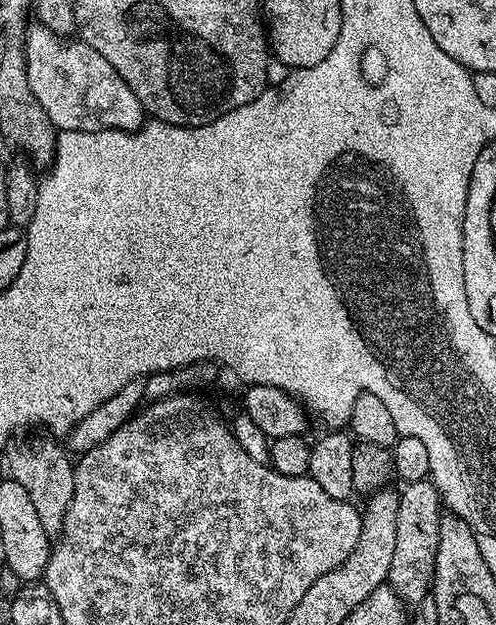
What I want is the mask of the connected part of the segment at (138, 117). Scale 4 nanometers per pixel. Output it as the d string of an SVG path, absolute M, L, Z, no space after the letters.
M31 25L26 31L26 71L28 86L32 88L32 96L48 112L48 120L59 131L75 130L76 132L100 132L101 130L139 130L147 121L148 115L140 100L136 100L136 92L120 80L120 72L96 52L88 43L81 40L67 40L58 37L44 26Z

